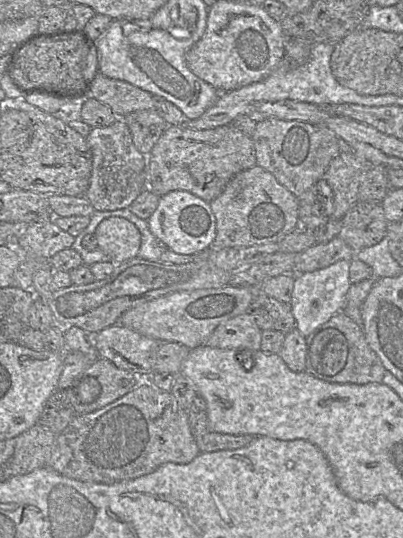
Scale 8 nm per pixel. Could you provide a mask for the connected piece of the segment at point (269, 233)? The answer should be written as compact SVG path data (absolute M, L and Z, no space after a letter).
M255 165L232 177L223 192L210 202L216 220L216 248L250 247L269 242L278 242L299 225L298 198L281 185L272 173Z

